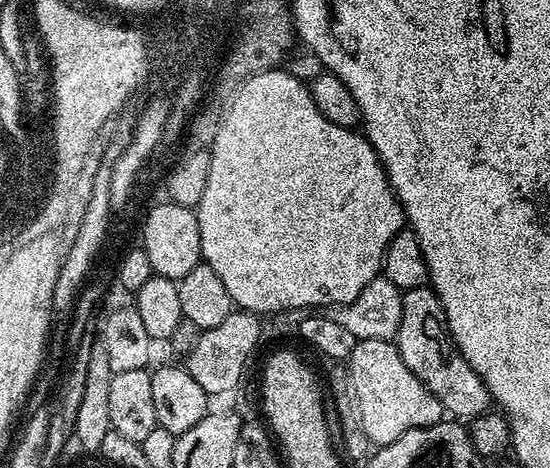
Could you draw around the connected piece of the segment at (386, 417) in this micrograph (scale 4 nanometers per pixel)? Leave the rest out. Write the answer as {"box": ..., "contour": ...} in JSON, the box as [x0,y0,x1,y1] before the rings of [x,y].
{"box":[347,340,446,446],"contour":[[[358,340],[347,367],[361,425],[374,446],[395,442],[409,430],[437,424],[446,415],[439,398],[435,398],[435,394],[431,394],[431,390],[427,390],[411,370],[407,370],[393,340]]]}

